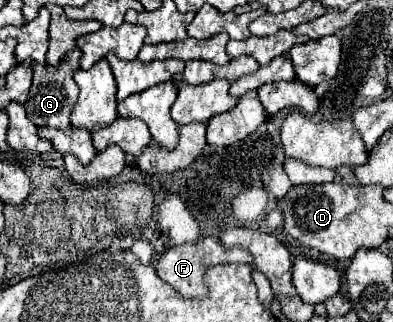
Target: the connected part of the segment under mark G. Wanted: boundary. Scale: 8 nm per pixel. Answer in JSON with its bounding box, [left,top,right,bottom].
[25,48,81,130]

